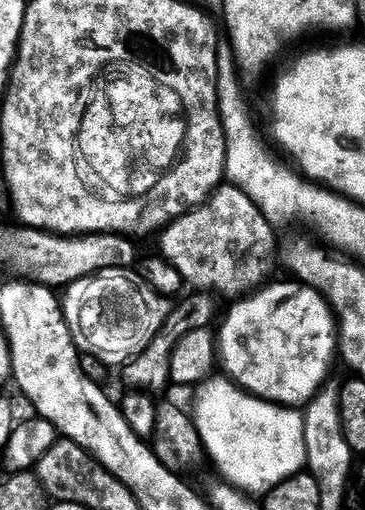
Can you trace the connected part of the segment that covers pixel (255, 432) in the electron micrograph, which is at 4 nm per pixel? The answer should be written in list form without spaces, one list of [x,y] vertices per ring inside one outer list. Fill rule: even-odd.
[[[211,378],[197,385],[192,415],[207,457],[222,471],[223,481],[243,493],[262,494],[289,476],[299,475],[306,468],[303,413],[261,400],[243,392],[233,380],[221,379]]]

